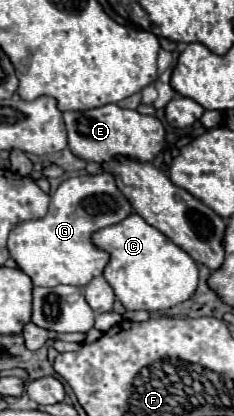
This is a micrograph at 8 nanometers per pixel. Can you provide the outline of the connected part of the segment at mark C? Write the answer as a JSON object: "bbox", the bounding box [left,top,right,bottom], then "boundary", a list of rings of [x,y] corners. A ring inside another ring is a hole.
{"bbox":[91,214,195,312],"boundary":[[[129,214],[129,218],[97,230],[91,240],[97,248],[109,254],[109,264],[103,270],[103,278],[109,282],[109,286],[113,286],[115,298],[125,306],[127,312],[167,310],[195,294],[195,260],[157,228],[149,226],[139,214]]]}

